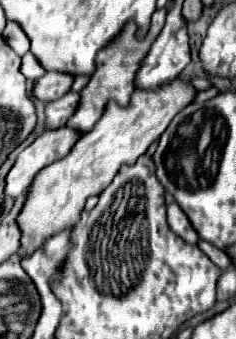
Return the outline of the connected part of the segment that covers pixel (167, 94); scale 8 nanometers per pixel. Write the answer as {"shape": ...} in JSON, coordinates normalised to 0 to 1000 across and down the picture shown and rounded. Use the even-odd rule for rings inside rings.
{"shape":[[[737,233],[669,268],[568,268],[534,316],[492,304],[449,310],[449,327],[398,381],[347,398],[280,463],[186,493],[144,522],[110,599],[68,646],[93,687],[93,752],[136,752],[195,705],[212,705],[212,693],[314,670],[314,658],[331,658],[331,634],[356,622],[364,587],[381,575],[424,575],[517,481],[568,481],[602,451],[619,451],[627,434],[703,386],[720,357],[822,292],[822,274],[831,263],[797,239]]]}

